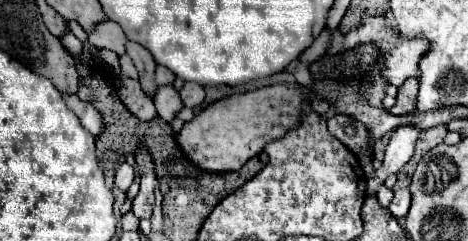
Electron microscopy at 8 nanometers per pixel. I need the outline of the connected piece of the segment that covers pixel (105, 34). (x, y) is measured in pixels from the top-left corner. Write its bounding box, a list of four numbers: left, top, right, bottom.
[89,20,125,56]

